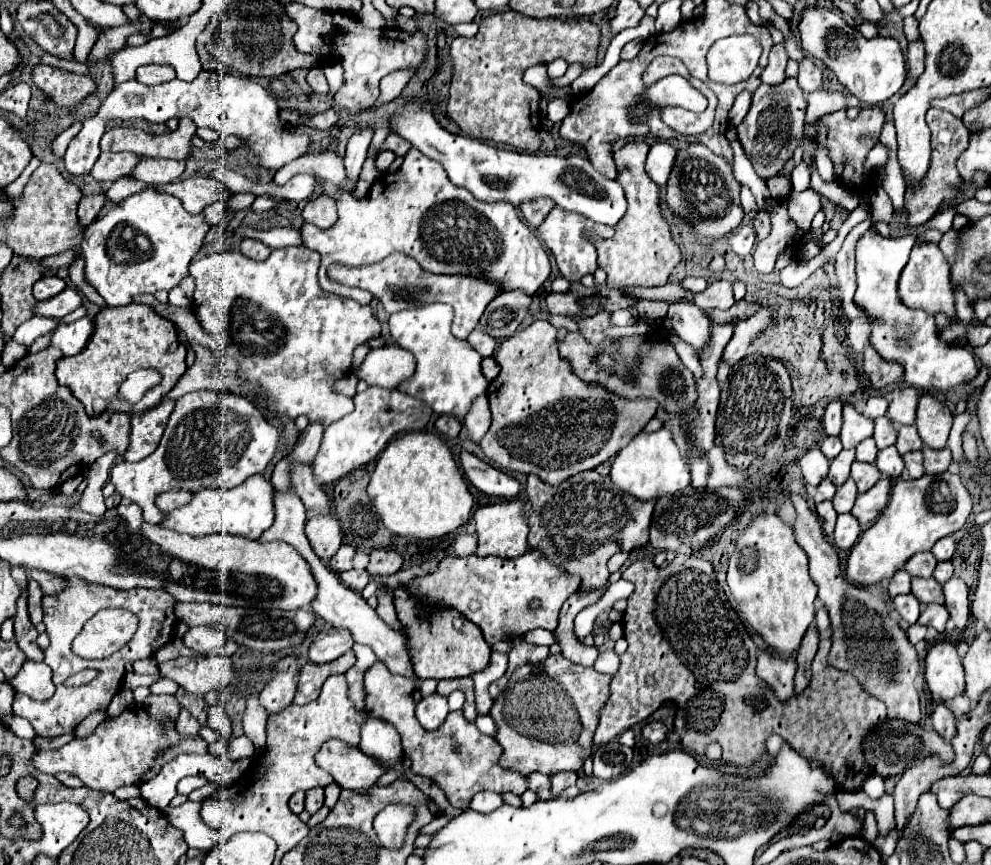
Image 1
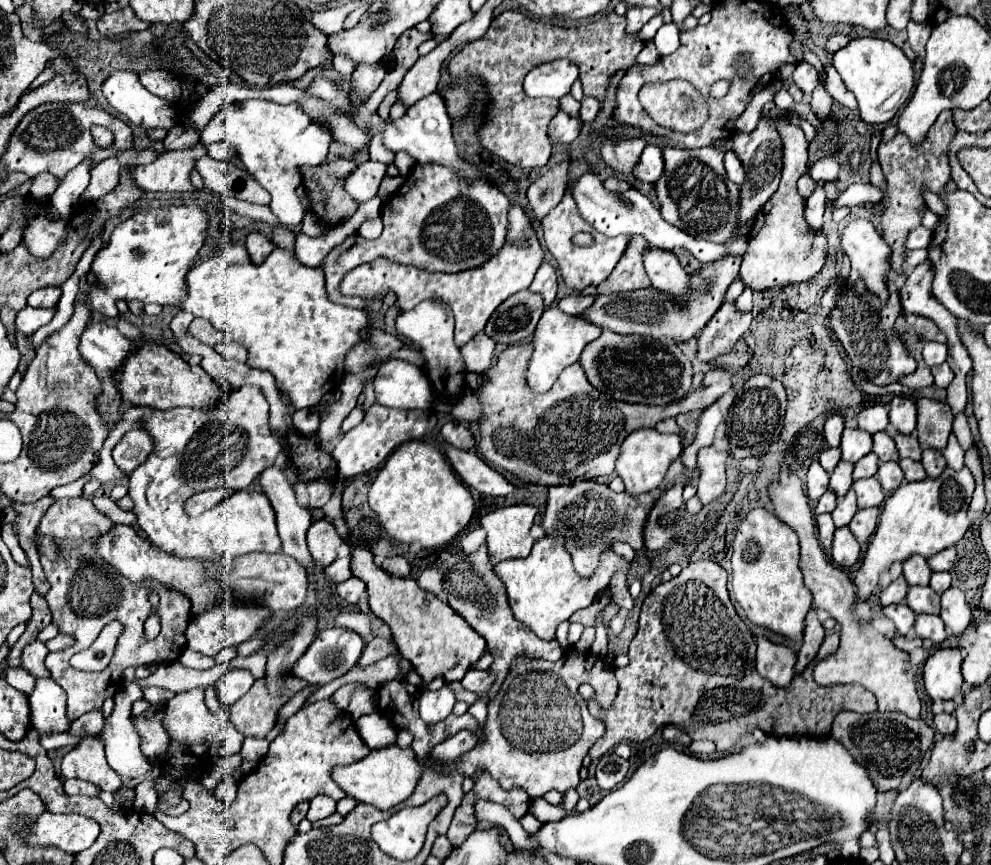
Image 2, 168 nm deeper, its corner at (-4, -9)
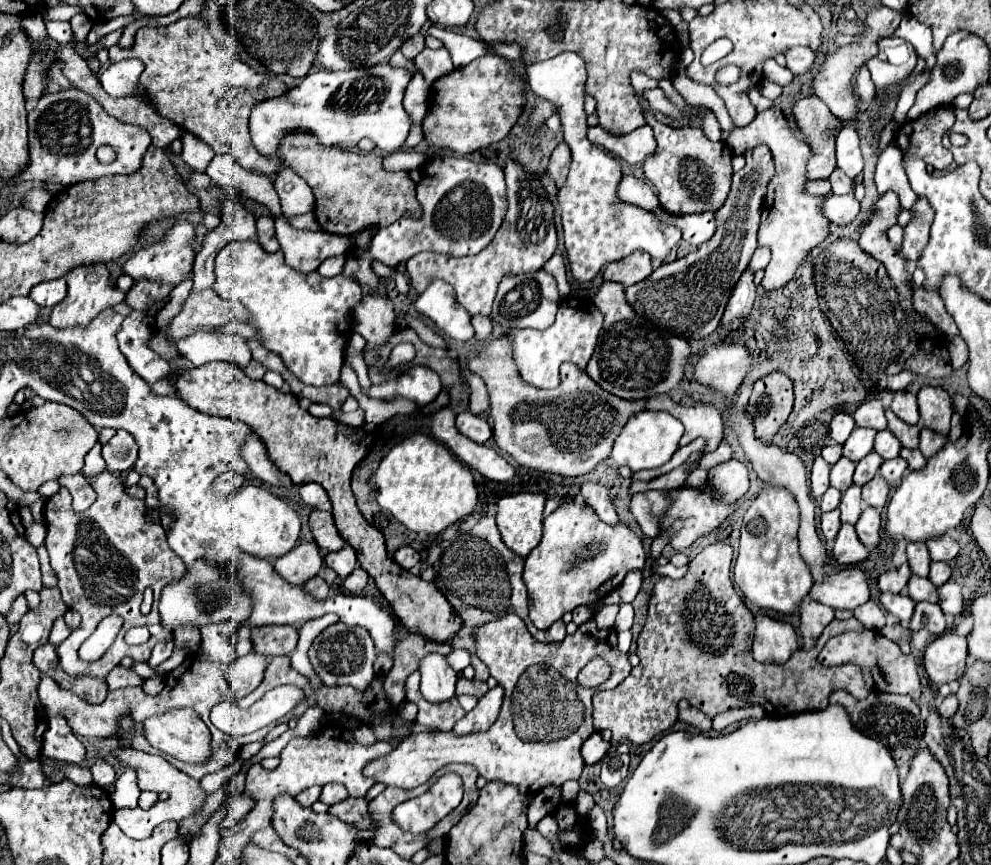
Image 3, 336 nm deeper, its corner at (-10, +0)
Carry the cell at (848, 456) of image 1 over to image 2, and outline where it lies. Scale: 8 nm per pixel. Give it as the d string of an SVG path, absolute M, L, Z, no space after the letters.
M842 460L830 476L830 490L838 496L838 500L842 500L848 488L852 486L852 470L854 470L854 464L848 464Z

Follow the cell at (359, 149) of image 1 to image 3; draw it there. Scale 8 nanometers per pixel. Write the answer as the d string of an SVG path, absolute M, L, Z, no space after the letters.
M440 47L438 51L424 49L414 61L416 61L418 71L424 75L424 81L428 87L432 87L438 77L442 77L454 69L450 53L446 47Z

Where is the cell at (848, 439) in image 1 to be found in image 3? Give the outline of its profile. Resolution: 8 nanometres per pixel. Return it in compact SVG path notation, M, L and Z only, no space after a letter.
M854 427L852 435L844 443L842 455L852 461L860 461L864 455L868 455L872 451L874 435L876 435L876 431L870 427Z

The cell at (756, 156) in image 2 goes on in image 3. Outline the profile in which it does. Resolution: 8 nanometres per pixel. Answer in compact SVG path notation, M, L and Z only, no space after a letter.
M766 145L752 147L744 153L746 165L734 173L730 199L716 215L716 233L710 241L702 243L694 253L682 259L660 265L648 279L624 289L628 305L646 321L668 329L684 339L704 339L718 325L728 303L728 297L746 271L756 243L756 231L766 197L768 181L774 177L774 159Z

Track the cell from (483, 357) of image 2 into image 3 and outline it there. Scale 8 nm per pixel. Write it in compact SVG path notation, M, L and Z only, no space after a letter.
M478 315L478 319L472 319L472 325L474 325L474 339L478 341L478 343L484 343L490 335L492 335L492 321L486 317L486 319L482 319L480 315Z

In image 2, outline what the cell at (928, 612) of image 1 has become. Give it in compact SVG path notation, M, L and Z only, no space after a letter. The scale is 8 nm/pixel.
M918 614L916 624L914 624L914 634L918 638L930 638L932 642L940 644L946 638L944 622L940 616L930 616L930 614Z

